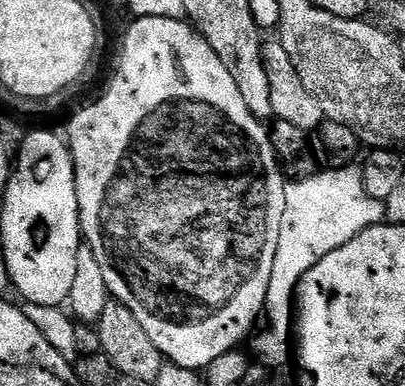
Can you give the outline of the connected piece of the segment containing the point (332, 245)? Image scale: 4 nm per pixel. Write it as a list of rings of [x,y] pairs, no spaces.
[[[356,166],[321,169],[311,179],[286,182],[279,249],[275,249],[275,265],[271,265],[271,285],[267,285],[263,318],[251,339],[253,355],[263,366],[285,367],[289,363],[289,343],[291,347],[295,339],[295,296],[301,284],[297,263],[302,262],[302,272],[315,269],[327,253],[335,253],[335,249],[347,245],[363,229],[383,222],[386,222],[385,204],[363,189],[361,172]]]

